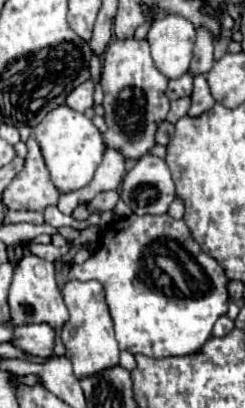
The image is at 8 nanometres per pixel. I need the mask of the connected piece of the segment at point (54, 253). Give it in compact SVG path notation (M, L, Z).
M31 243L31 245L27 245L27 249L29 249L29 253L31 255L35 255L35 257L41 257L41 259L45 259L45 261L55 261L55 259L59 259L61 255L65 255L68 253L73 245L71 243L67 243L65 247L55 247L55 245L37 245L37 243Z

